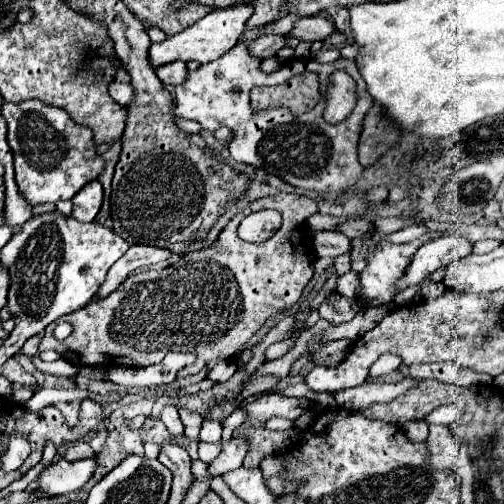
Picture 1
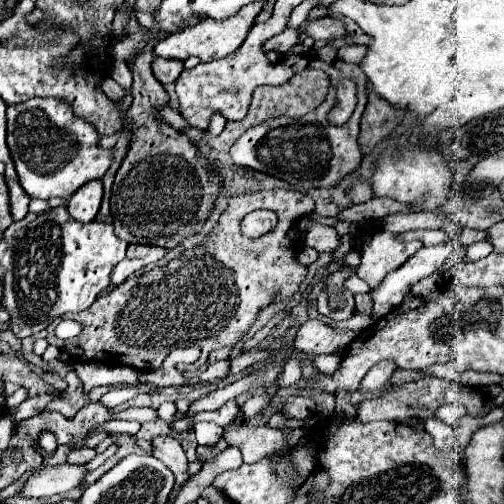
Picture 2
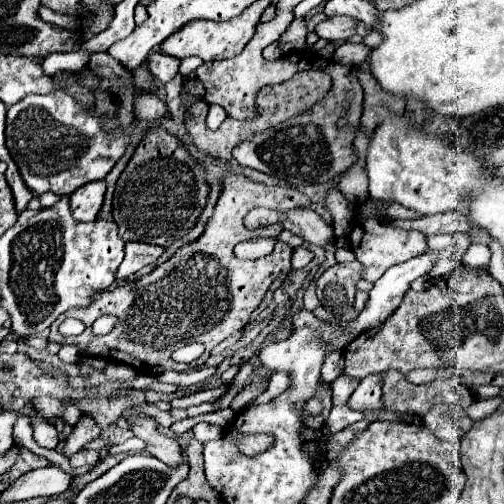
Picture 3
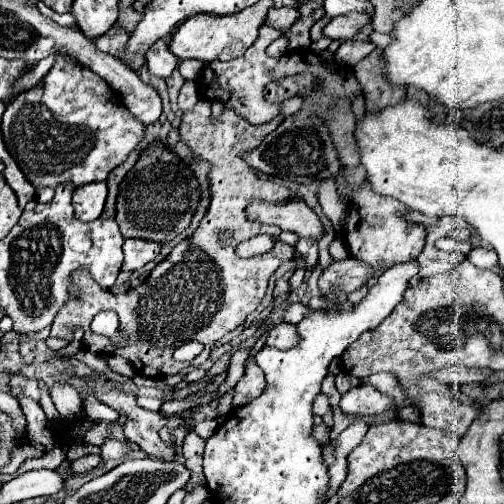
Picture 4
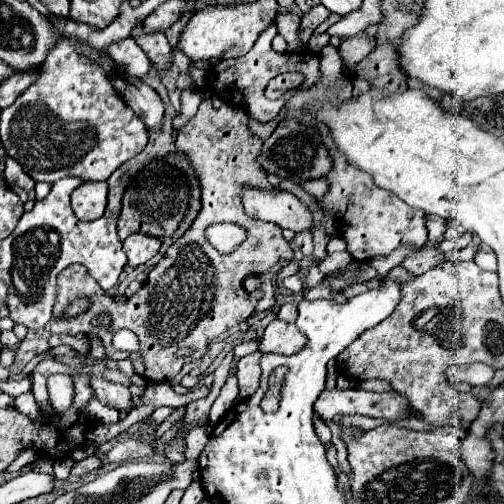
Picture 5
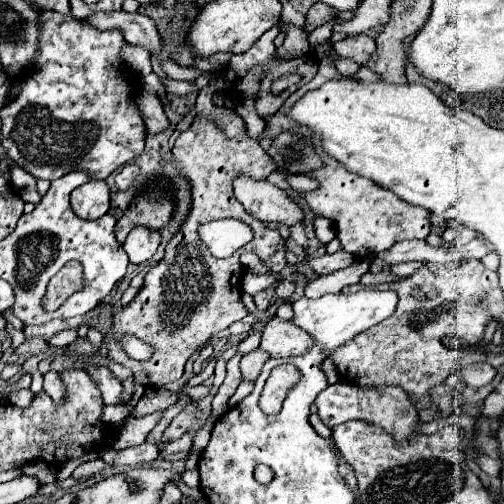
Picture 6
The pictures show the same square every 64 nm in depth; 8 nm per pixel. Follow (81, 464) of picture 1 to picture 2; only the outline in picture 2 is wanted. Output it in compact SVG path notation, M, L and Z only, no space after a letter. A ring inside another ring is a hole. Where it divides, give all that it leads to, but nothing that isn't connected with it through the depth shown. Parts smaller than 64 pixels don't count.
M72 464L44 466L24 482L18 496L40 498L40 496L64 494L64 492L80 486L84 474L86 474L84 466L72 466Z

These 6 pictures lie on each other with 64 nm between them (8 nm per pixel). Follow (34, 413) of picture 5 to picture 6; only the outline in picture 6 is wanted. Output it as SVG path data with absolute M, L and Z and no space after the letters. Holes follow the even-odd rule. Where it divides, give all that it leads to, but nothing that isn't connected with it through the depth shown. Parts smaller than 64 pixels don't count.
M26 388L26 390L16 390L16 392L10 392L6 398L8 398L10 404L14 404L14 406L28 406L30 400L32 400L32 392L30 392L30 388Z

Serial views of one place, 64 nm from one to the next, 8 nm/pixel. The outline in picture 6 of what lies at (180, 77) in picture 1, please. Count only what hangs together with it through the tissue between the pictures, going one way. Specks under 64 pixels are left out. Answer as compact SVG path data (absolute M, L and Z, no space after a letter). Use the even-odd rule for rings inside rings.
M94 12L86 18L86 22L98 30L120 30L126 42L142 46L148 52L160 52L160 36L148 16L126 12Z

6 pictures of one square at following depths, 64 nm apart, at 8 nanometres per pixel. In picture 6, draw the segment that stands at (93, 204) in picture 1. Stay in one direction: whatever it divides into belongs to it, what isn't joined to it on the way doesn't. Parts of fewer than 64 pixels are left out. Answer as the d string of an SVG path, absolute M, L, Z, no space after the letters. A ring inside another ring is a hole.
M90 180L70 194L70 204L80 218L100 218L110 210L110 190L102 180Z

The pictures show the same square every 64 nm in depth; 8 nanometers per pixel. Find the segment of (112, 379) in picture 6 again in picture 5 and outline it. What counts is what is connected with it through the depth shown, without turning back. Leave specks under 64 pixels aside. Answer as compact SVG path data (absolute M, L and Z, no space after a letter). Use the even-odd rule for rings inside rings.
M90 376L90 384L96 392L96 398L106 404L106 406L112 406L112 408L118 408L118 410L132 410L132 402L130 402L130 392L124 384L118 384L118 382L110 382L110 380L104 380L104 378L98 378L98 376Z

